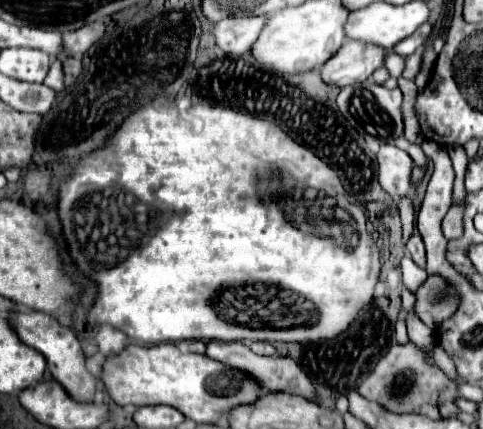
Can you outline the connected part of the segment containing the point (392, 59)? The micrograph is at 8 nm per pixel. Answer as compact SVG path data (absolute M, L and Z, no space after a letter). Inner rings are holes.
M390 51L386 57L384 57L384 67L388 69L388 73L392 77L400 77L402 71L404 71L404 57L396 55L394 51Z

